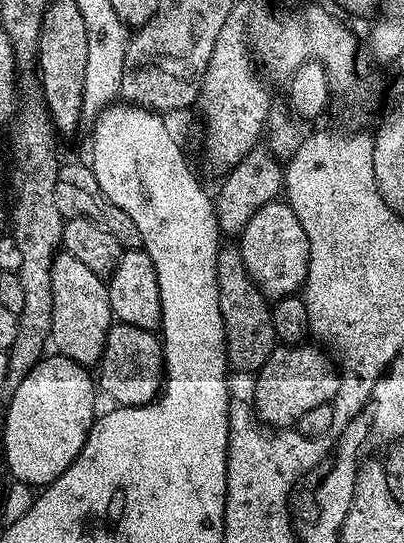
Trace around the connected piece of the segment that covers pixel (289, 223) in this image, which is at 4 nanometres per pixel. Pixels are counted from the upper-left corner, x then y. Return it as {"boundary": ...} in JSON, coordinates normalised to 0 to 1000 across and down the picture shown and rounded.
{"boundary":[[[683,370],[646,378],[646,385],[626,392],[616,414],[606,414],[601,431],[589,435],[587,453],[606,481],[616,510],[649,532],[663,552],[708,551],[713,543],[733,541],[757,523],[765,444],[718,374]]]}

